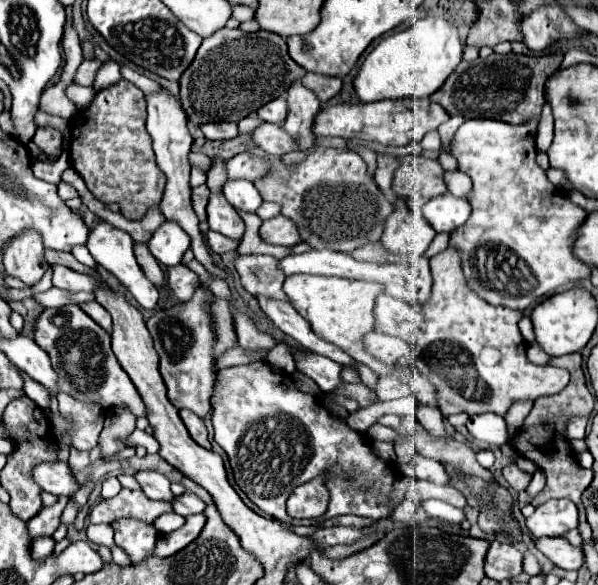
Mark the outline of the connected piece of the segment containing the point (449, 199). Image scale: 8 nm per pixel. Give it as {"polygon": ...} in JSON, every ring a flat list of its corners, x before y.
{"polygon":[[451,193,439,195,435,199,429,199,423,205,423,217,433,225,437,233,451,233,459,225,467,221,471,215,471,205,465,199,453,197]]}

